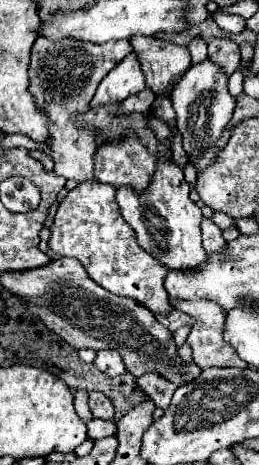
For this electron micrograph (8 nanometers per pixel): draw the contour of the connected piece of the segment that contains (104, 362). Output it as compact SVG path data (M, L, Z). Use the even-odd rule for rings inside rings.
M98 351L94 365L96 365L102 373L106 373L106 375L110 375L110 377L118 377L118 375L126 373L124 363L122 363L122 357L120 357L120 353L116 353L116 351Z

